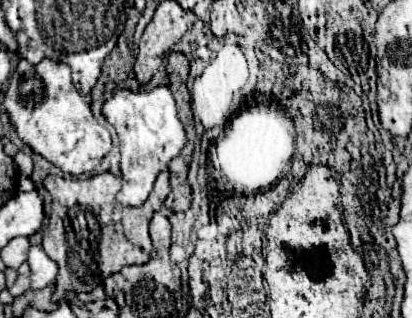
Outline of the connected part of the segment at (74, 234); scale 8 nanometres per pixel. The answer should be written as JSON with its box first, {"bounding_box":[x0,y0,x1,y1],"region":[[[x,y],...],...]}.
{"bounding_box":[43,170,171,302],"region":[[[163,170],[157,176],[147,202],[139,208],[131,208],[121,206],[115,200],[119,192],[119,178],[109,172],[87,178],[93,182],[73,180],[77,178],[67,180],[63,176],[47,176],[43,182],[43,186],[53,198],[49,226],[43,232],[43,250],[59,266],[51,296],[53,302],[61,302],[63,292],[91,292],[105,278],[117,274],[123,266],[145,264],[151,254],[151,238],[147,226],[151,222],[153,212],[160,210],[171,190],[169,172]]]}

